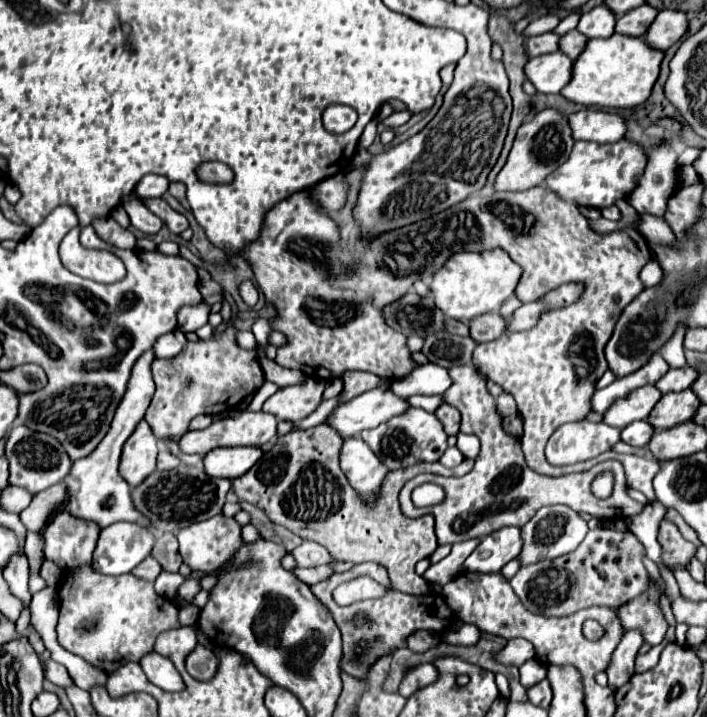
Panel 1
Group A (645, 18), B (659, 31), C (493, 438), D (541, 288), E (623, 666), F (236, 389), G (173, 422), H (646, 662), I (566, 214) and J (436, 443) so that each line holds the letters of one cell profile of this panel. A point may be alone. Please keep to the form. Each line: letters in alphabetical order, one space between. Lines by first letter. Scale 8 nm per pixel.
A
B
C
D I
E
F G
H
J

